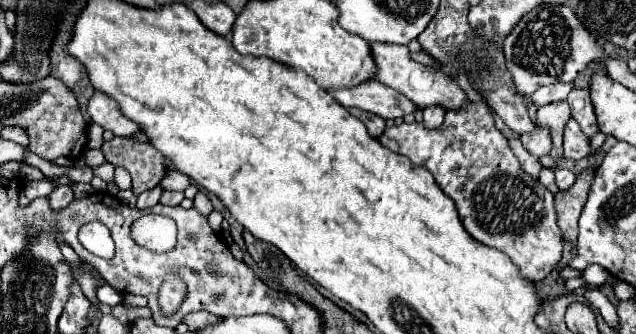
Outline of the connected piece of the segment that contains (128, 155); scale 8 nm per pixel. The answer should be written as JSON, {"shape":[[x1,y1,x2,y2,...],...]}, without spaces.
{"shape":[[114,137,102,145,102,153,108,163,124,167,132,175,134,195,154,189,166,175,164,157,150,143,138,143,130,137]]}

